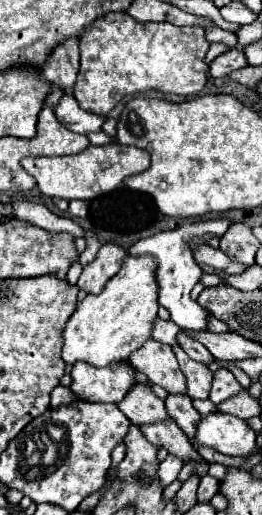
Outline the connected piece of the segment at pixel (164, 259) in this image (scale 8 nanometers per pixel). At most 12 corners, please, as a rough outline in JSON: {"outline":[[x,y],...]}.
{"outline":[[229,220],[159,232],[129,248],[157,264],[159,304],[179,328],[207,330],[189,292],[203,270],[185,238],[223,236]]}

